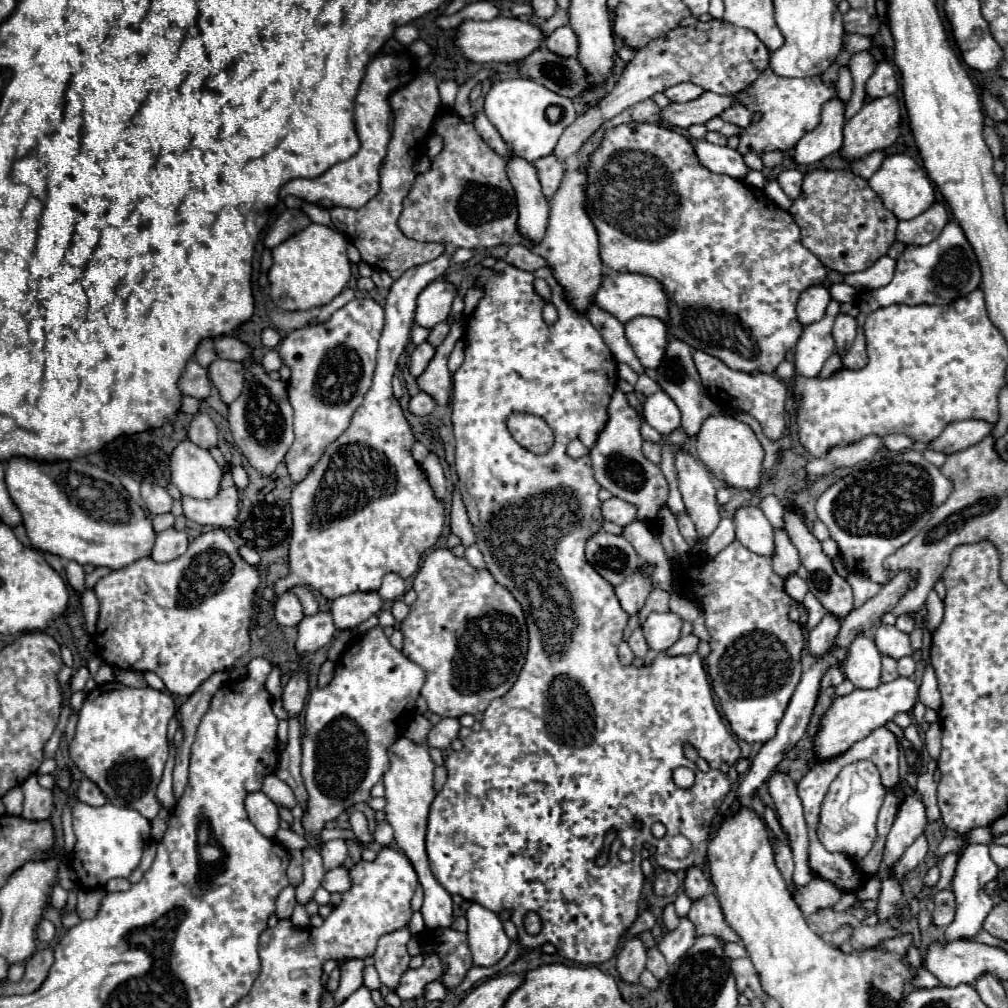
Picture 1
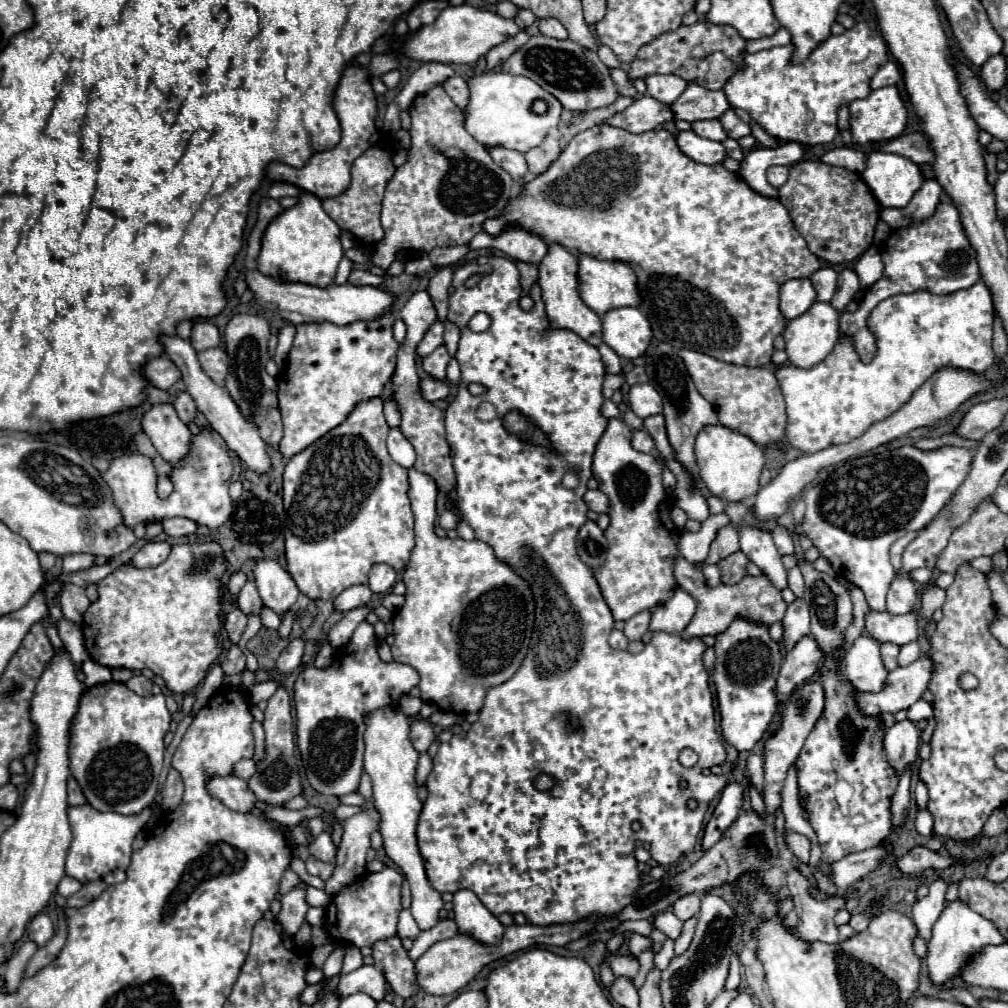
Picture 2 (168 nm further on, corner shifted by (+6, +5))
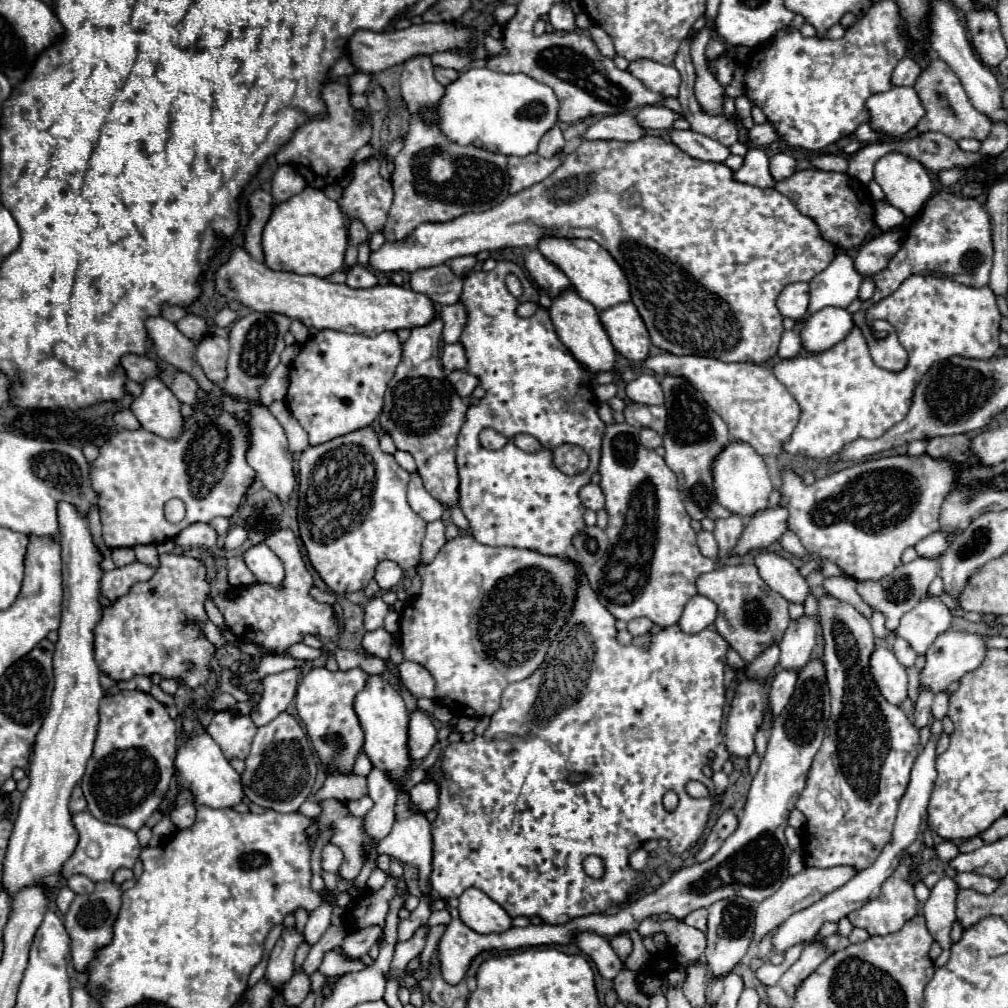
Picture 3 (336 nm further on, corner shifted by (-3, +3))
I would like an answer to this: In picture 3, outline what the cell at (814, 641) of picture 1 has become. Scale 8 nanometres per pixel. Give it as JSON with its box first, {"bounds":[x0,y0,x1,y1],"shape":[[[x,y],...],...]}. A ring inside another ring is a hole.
{"bounds":[768,670,798,718],"shape":[[[782,670],[774,676],[774,680],[770,684],[770,694],[768,694],[768,708],[770,708],[774,718],[790,702],[790,696],[792,696],[794,684],[796,684],[796,676],[798,676],[798,670],[790,670],[790,672]]]}

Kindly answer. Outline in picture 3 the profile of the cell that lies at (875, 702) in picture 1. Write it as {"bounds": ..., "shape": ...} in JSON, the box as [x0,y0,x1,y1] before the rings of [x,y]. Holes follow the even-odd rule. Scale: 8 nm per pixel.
{"bounds":[920,632,986,692],"shape":[[[954,632],[942,634],[936,638],[936,642],[926,652],[926,666],[920,672],[920,688],[930,688],[934,692],[944,690],[950,682],[960,680],[964,674],[976,670],[984,656],[986,656],[986,636],[984,634],[970,634],[970,632]]]}

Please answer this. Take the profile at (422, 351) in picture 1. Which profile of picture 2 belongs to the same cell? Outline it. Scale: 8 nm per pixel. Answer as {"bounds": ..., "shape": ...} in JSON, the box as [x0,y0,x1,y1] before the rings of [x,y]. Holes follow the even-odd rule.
{"bounds":[417,320,443,358],"shape":[[[437,320],[431,328],[429,328],[429,332],[423,336],[423,340],[421,340],[421,344],[417,346],[417,356],[419,358],[425,358],[425,356],[429,356],[437,346],[441,346],[443,344],[443,322],[441,320]]]}

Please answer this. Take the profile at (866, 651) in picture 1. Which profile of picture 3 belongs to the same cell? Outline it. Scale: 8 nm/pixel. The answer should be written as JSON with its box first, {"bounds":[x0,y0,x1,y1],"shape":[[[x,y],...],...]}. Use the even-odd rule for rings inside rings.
{"bounds":[870,648,908,706],"shape":[[[876,648],[870,658],[870,672],[878,684],[882,696],[900,706],[908,698],[908,676],[906,668],[886,648]]]}

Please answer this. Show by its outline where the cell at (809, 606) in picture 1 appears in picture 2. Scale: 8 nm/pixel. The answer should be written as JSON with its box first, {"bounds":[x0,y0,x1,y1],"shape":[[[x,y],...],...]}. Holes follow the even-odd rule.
{"bounds":[783,598,809,648],"shape":[[[797,598],[789,604],[787,614],[783,618],[785,634],[783,642],[787,648],[793,648],[805,634],[809,634],[809,608],[805,608],[805,600]]]}

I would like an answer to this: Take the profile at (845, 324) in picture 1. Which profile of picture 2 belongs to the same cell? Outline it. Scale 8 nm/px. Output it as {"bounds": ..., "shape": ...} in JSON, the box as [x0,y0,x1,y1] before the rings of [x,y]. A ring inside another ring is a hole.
{"bounds":[831,268,859,312],"shape":[[[845,268],[841,274],[839,274],[839,282],[837,282],[837,292],[831,300],[833,308],[837,308],[837,312],[845,312],[847,304],[855,298],[855,294],[859,292],[859,278],[855,276],[853,270]]]}

